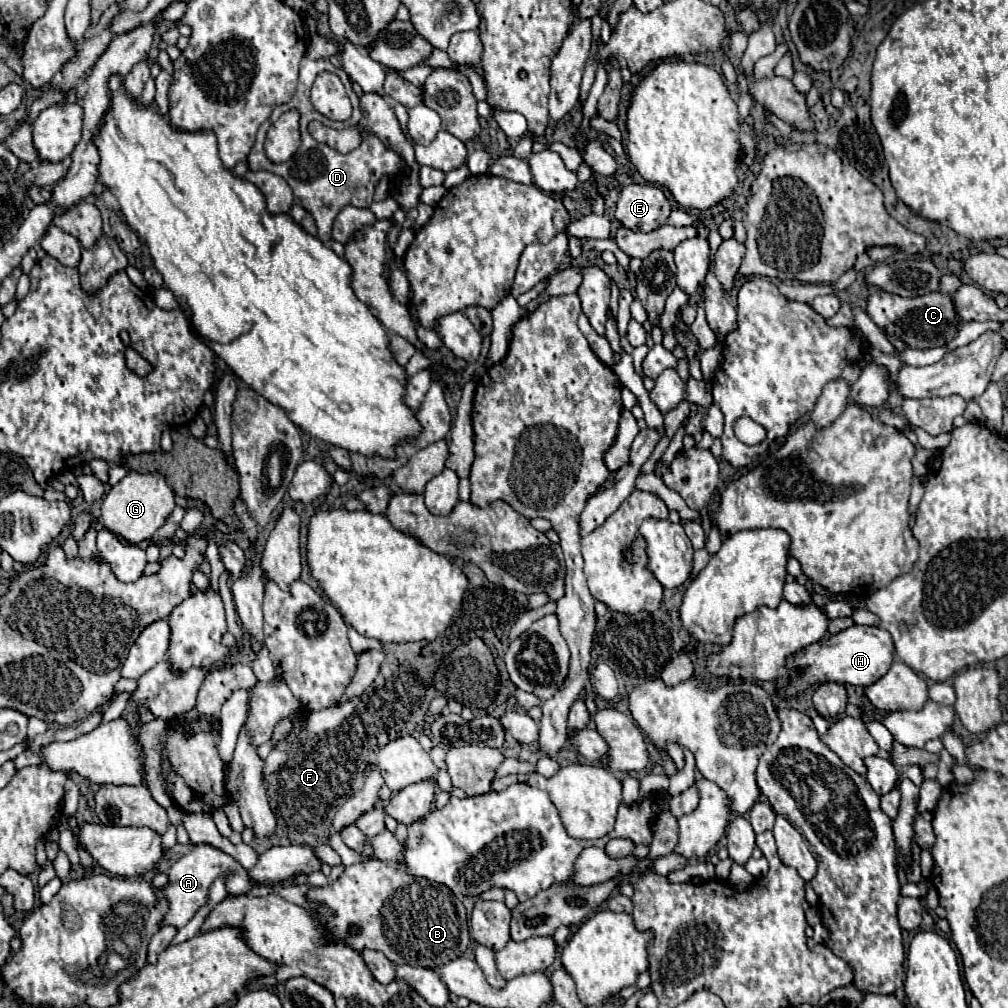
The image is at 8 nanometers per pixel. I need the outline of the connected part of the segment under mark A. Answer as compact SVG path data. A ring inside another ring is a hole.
M196 845L192 849L192 853L184 855L180 861L176 861L168 871L168 883L164 887L156 889L156 899L168 901L168 911L162 917L160 925L174 925L176 929L184 927L194 917L194 913L206 905L208 895L210 895L210 885L224 873L228 873L224 881L226 881L226 893L230 897L246 895L254 885L258 885L256 881L252 881L248 877L248 871L242 869L242 865L234 857L214 849L210 845ZM228 871L234 871L234 873L228 873Z

